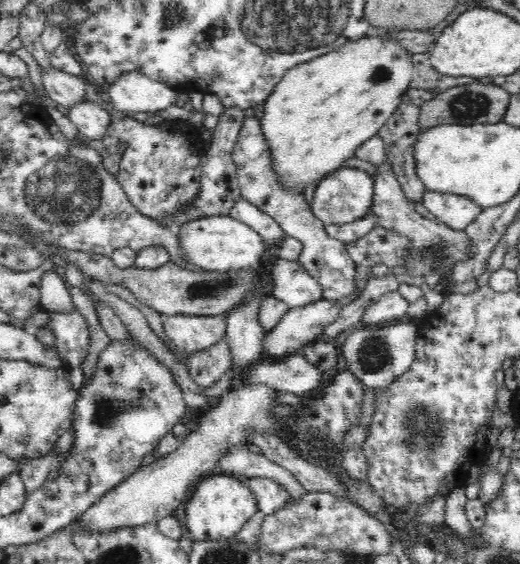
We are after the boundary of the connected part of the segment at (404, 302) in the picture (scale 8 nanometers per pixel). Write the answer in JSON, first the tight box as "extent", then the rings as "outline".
{"extent":[361,290,411,326],"outline":[[[398,290],[382,293],[378,299],[370,301],[362,309],[361,321],[365,326],[383,325],[392,321],[401,321],[407,319],[406,309],[411,303]]]}

